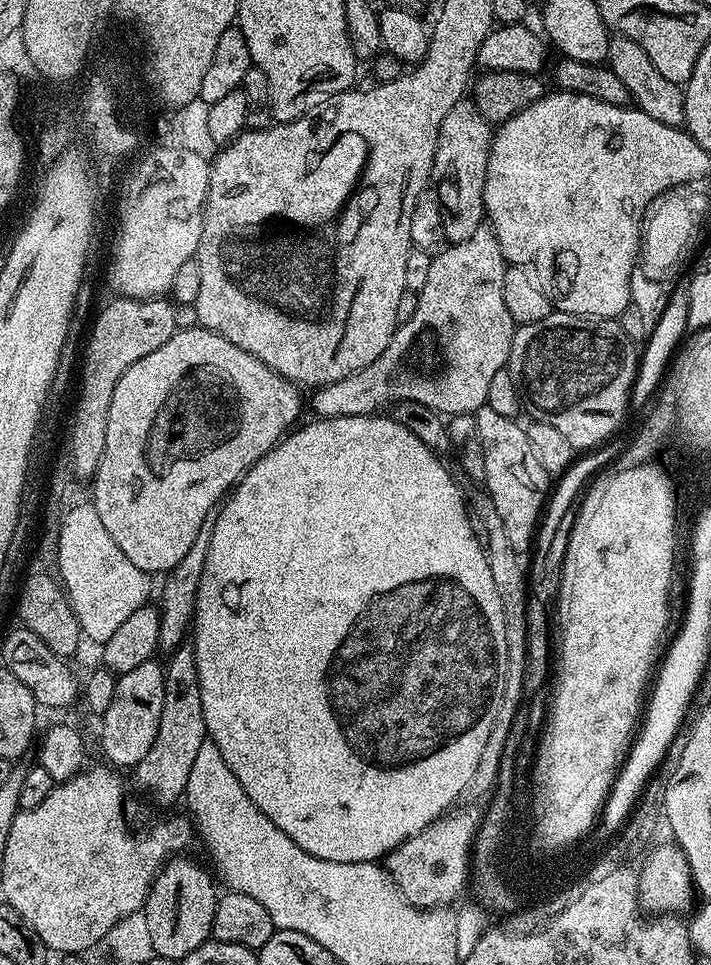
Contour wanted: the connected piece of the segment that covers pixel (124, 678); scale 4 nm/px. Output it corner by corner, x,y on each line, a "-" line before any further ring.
153,658
134,666
134,670
119,673
114,698
105,710
100,724
100,748
104,751
103,759
117,769
135,769
150,746
154,746
154,734
158,734
158,718
162,714
164,697
164,669
161,661

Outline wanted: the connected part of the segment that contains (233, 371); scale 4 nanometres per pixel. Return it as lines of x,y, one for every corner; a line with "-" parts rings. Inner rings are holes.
199,326
180,328
169,340
162,342
158,350
146,354
146,358
138,358
138,362
134,362
134,366
130,366
130,370
126,370
126,374
118,378
118,386
114,386
114,398
110,398
110,414
106,414
106,446
98,462
98,470
90,480
92,509
98,514
98,518
102,518
102,526
106,526
110,538
118,542
118,550
122,550
122,554
126,554
126,558
130,558
134,566
149,574
167,574
171,568
178,566
178,561
184,557
186,550
190,550
194,538
198,538
198,530
202,530
206,514
213,512
239,484
240,479
271,448
276,447
285,433
297,423
295,420
300,414
300,392
301,389
297,385
283,380
277,372
270,370
270,366
254,358
254,354
234,346
234,342
222,338
216,332

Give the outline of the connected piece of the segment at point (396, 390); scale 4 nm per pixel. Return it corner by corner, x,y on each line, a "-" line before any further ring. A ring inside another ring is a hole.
481,226
478,230
474,230
474,234
470,234
470,238
466,238
466,242
458,242
457,244
448,244
441,247
439,251
432,256
430,262
430,274
426,278
426,286
422,286
419,292
420,301
418,302
418,310
414,310
414,318
410,318
410,322
399,325
396,333
390,338
390,346
386,346
386,350
382,350
382,354
378,354
378,358
374,358
374,362
370,362
370,366
366,366
362,370
358,370
354,374
350,374
346,378
342,378
338,382
330,382
326,386
315,389
311,393
312,408
317,417
320,418
342,418
343,416
375,416
383,413
385,410
391,409
393,406
401,404
409,400
410,402
422,402
422,406
430,406
430,410
443,414
445,417
451,418
461,416
467,412
476,413
478,409
485,407
488,403
486,394
490,387
490,382
494,378
494,374
505,371
508,359
510,358
510,346
512,339
516,333
518,325
510,318
510,310
506,310
506,298
502,295
502,281
506,278
506,270
509,265
502,254
502,246
498,246
498,238
492,233
491,227

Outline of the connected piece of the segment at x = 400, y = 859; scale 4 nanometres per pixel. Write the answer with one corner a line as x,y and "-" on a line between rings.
468,808
462,809
461,812
456,811
452,810
441,816
433,824
426,826
426,830
414,834
406,842
402,842
386,857
386,867
392,875
392,881
415,908
443,908
455,905
454,902
463,894
464,887
467,884
469,887
468,859
472,856
472,843
475,845
478,840
476,827
480,824
480,816

